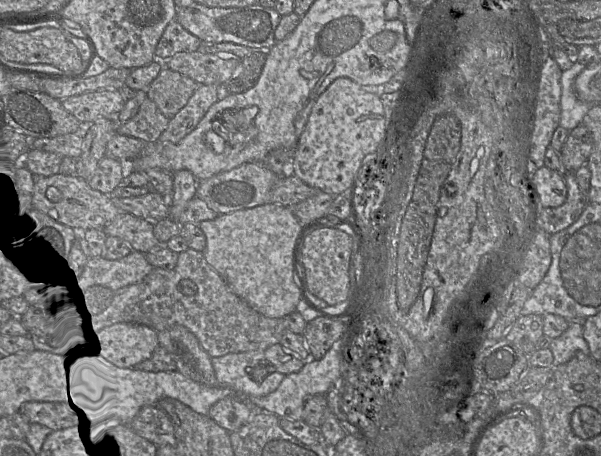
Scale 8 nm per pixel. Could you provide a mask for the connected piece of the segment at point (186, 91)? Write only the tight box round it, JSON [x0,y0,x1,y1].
[146,68,198,119]

